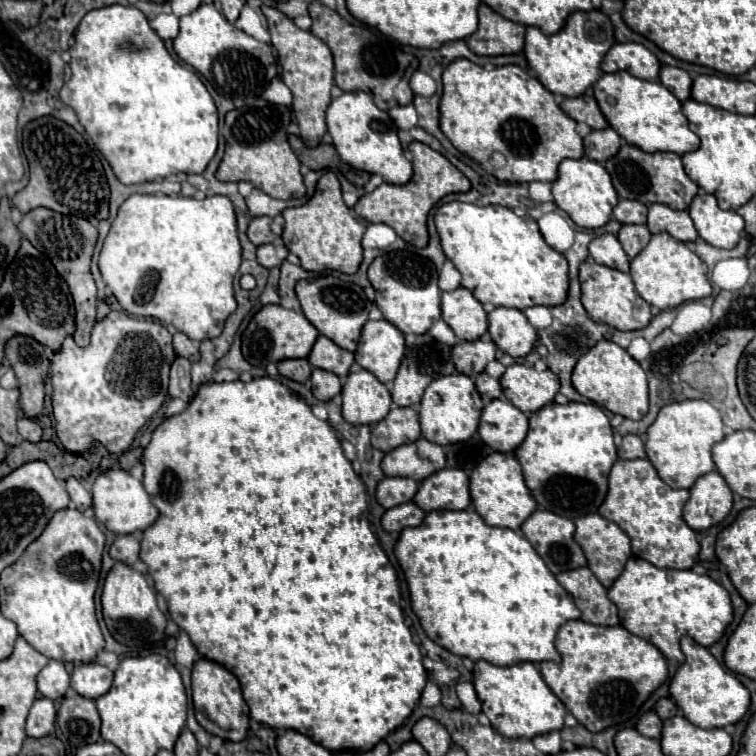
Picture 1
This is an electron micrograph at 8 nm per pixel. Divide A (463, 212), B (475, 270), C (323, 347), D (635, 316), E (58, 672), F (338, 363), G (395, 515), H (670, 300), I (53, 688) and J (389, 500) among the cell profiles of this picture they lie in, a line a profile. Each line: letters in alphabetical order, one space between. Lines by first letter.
A B
C F
D
E I
G
H
J

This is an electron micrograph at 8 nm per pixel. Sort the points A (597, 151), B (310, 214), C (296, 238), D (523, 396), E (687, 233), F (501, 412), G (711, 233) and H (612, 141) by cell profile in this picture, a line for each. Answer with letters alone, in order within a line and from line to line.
A H
B C
D
E
F
G

